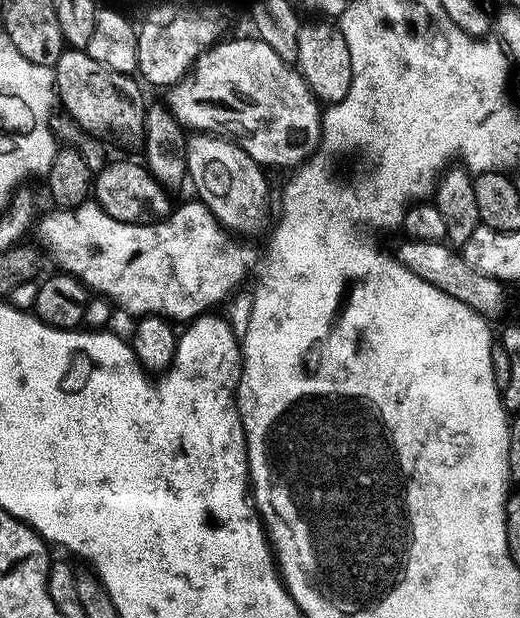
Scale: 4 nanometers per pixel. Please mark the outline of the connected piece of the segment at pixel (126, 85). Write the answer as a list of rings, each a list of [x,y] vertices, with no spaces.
[[[66,49],[58,57],[54,68],[54,86],[59,106],[64,106],[65,113],[82,130],[89,131],[92,135],[104,135],[109,131],[120,143],[139,144],[143,140],[146,102],[144,103],[144,95],[140,92],[141,84],[131,74],[108,68],[101,61],[90,57],[84,49]]]

